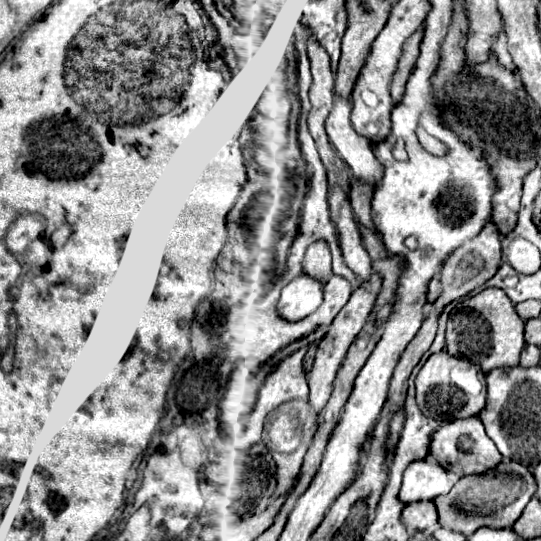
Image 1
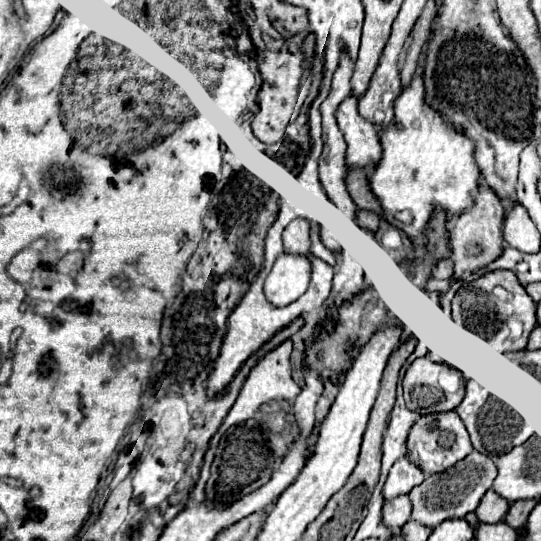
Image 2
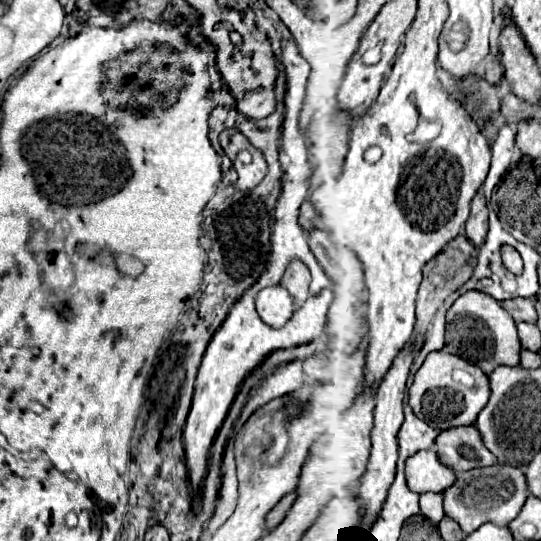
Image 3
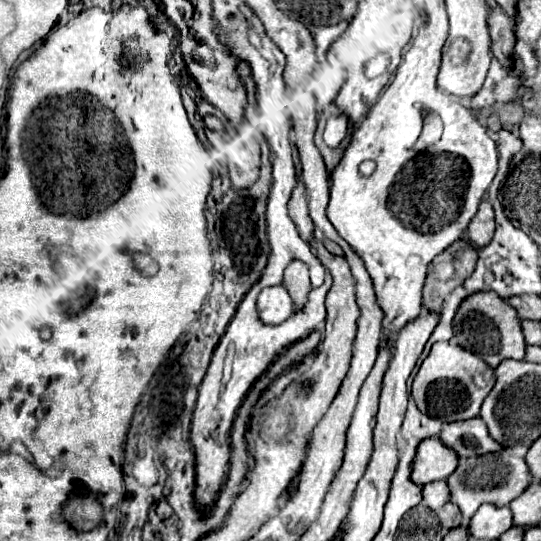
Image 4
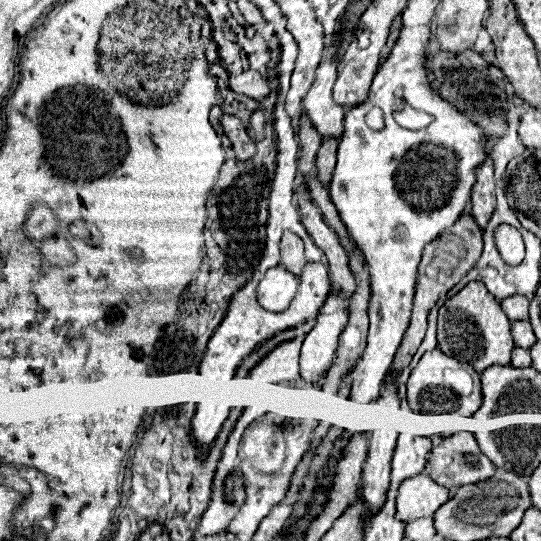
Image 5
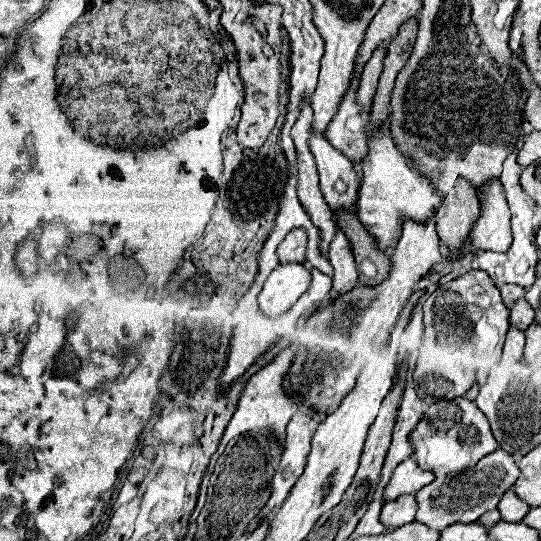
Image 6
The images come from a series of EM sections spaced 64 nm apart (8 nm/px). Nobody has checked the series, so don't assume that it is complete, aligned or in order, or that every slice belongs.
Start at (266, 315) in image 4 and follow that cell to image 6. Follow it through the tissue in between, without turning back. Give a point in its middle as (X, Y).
(289, 282)

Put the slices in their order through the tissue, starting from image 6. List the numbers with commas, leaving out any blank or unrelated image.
6, 2, 1, 5, 3, 4

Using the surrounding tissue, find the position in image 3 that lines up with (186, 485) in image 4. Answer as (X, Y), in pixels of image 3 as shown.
(177, 510)

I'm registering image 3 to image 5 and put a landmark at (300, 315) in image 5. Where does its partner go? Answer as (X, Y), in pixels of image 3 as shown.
(300, 331)

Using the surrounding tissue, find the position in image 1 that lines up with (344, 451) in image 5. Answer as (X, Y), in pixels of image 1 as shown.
(354, 429)

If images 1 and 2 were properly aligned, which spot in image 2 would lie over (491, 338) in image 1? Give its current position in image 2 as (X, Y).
(503, 322)

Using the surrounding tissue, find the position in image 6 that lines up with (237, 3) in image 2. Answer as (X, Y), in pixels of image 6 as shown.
(216, 13)

